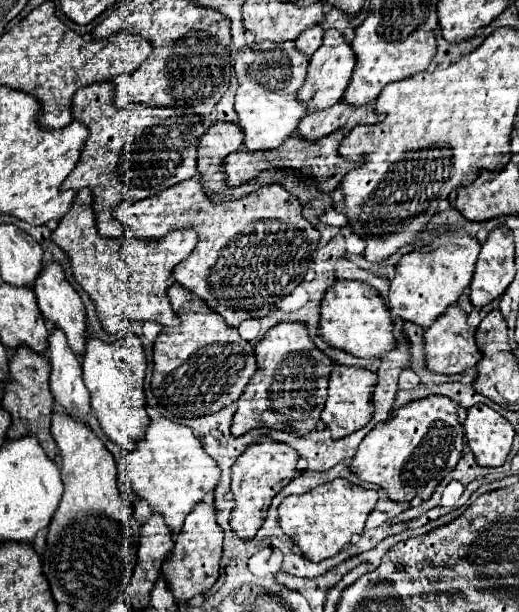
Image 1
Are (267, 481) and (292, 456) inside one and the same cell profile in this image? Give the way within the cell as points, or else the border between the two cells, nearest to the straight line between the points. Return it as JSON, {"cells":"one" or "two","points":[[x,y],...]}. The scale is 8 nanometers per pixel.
{"cells":"one","points":[[274,471]]}

